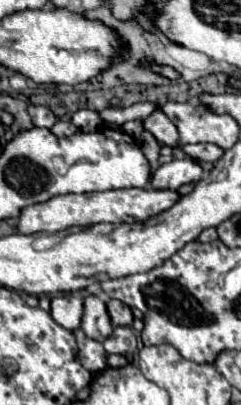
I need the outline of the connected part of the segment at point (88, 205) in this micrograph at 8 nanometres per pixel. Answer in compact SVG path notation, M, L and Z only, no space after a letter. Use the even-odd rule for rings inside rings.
M121 188L107 192L91 192L91 194L65 194L55 196L43 204L27 206L19 216L19 232L35 234L35 232L61 232L71 226L91 226L99 222L145 222L151 216L157 216L169 210L181 196L175 190L143 190L143 188Z

